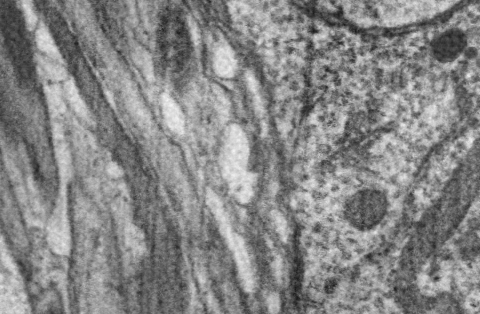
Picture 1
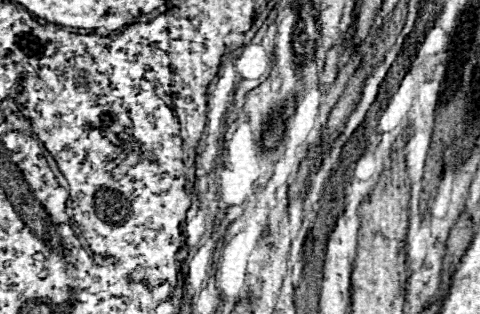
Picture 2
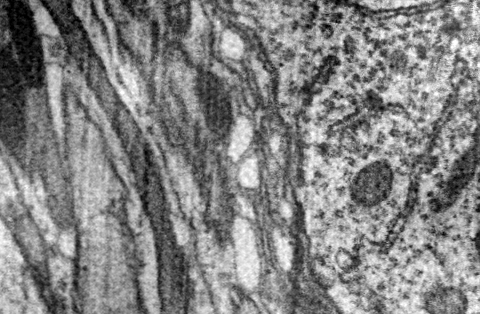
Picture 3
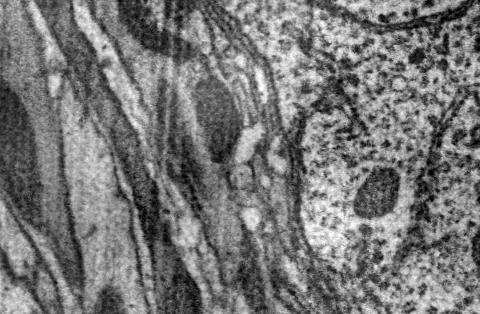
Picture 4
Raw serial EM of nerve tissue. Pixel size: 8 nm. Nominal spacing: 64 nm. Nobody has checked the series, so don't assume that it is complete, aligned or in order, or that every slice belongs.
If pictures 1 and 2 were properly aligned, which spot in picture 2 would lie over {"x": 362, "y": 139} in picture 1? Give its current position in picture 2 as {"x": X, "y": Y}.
{"x": 117, "y": 139}

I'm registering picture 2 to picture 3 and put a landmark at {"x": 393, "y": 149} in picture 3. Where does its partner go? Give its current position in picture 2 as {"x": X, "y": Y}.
{"x": 87, "y": 166}

